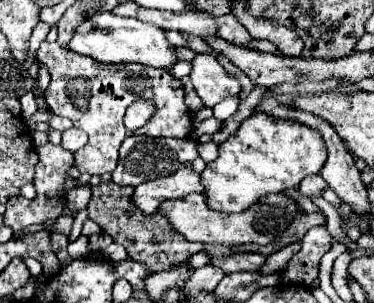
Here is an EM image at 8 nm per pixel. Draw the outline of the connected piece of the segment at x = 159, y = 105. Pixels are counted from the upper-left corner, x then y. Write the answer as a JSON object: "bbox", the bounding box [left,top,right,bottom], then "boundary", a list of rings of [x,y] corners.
{"bbox":[35,42,193,174],"boundary":[[[43,42],[39,52],[35,54],[35,64],[45,66],[51,74],[51,82],[45,90],[49,110],[57,116],[67,116],[73,126],[85,130],[89,136],[89,142],[75,152],[75,168],[79,172],[103,174],[115,170],[115,164],[119,160],[119,146],[131,134],[123,126],[123,114],[137,100],[155,102],[155,114],[135,134],[145,134],[151,138],[187,138],[191,132],[193,116],[185,106],[185,90],[171,86],[175,78],[169,70],[155,70],[151,66],[139,64],[107,66],[103,62],[95,62],[93,58],[79,56],[73,50],[65,50],[57,42]]]}

